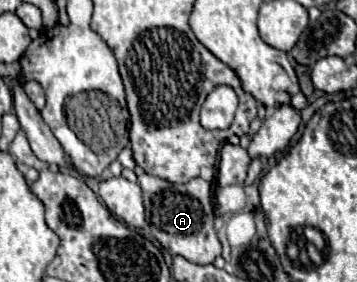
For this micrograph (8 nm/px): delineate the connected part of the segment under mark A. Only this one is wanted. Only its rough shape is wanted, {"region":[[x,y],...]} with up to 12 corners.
{"region":[[140,174],[148,232],[172,256],[212,264],[210,182]]}

